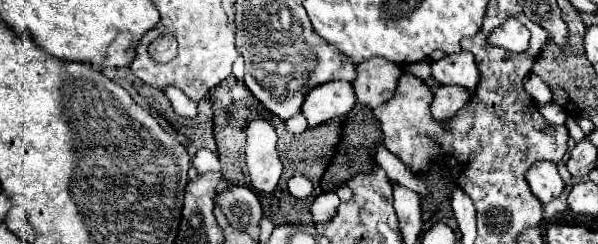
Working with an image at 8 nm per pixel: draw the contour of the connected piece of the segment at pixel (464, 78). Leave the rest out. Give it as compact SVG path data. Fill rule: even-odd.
M469 51L445 55L439 61L431 63L431 75L441 85L461 85L469 91L475 91L479 83L479 71L475 69L475 59Z

